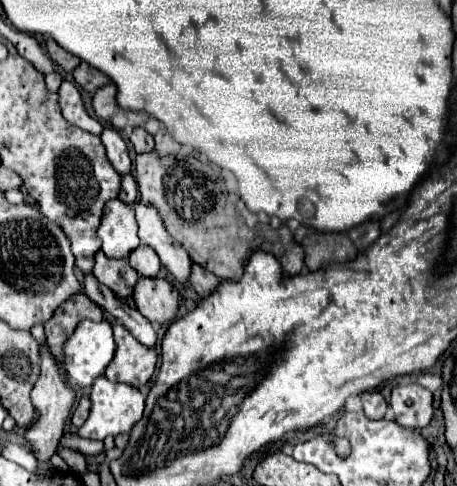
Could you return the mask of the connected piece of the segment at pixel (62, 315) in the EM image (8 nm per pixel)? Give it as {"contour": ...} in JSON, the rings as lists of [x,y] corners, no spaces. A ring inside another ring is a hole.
{"contour":[[[75,294],[73,298],[69,298],[65,302],[65,308],[57,310],[57,314],[49,322],[45,322],[47,346],[53,358],[57,360],[61,378],[65,378],[65,382],[69,382],[69,374],[65,372],[65,366],[63,366],[63,344],[73,334],[75,326],[81,320],[93,320],[93,322],[103,320],[103,310],[93,300],[89,300],[85,294]]]}

